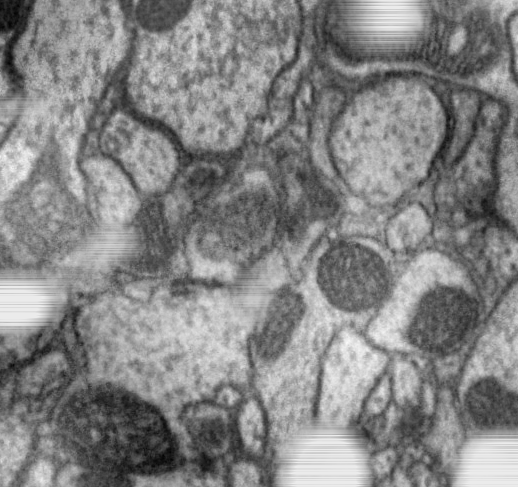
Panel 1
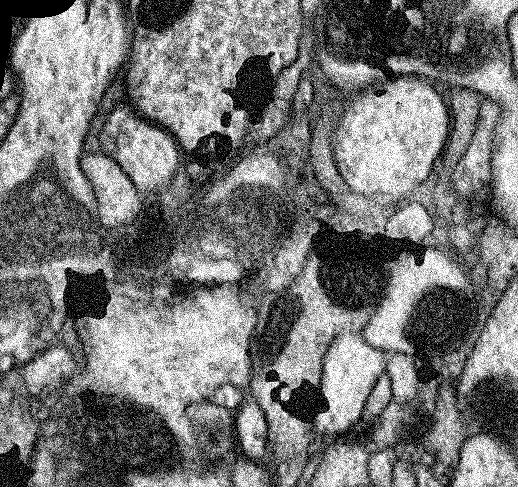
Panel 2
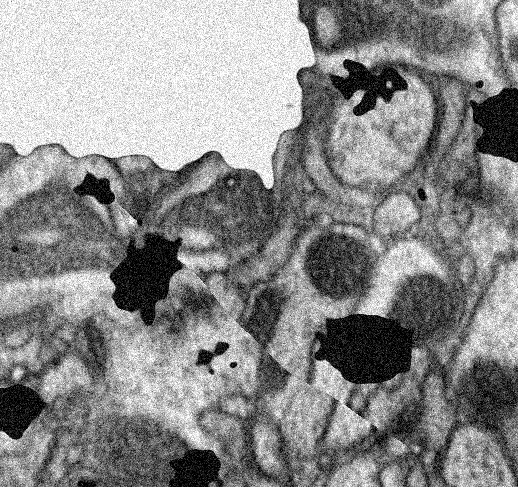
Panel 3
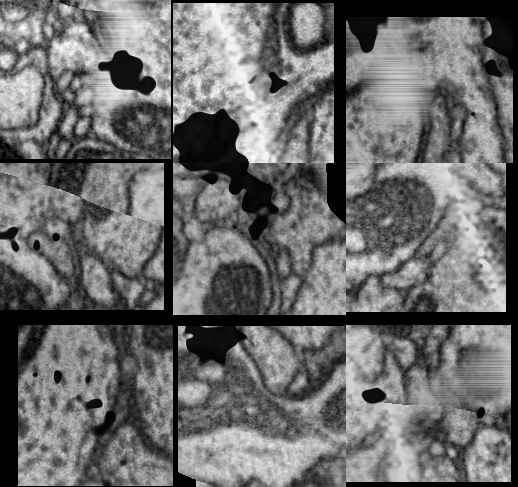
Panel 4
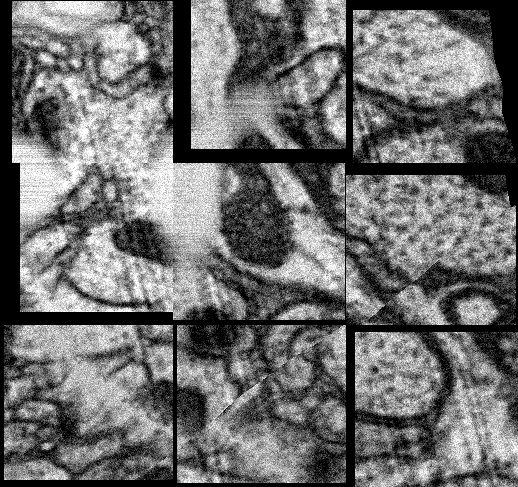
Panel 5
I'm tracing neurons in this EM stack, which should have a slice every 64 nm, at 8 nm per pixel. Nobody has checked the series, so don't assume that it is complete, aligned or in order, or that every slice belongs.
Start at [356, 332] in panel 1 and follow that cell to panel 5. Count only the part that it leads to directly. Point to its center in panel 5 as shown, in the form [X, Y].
[77, 330]

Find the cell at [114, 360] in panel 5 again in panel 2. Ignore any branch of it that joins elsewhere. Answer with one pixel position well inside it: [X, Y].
[379, 400]

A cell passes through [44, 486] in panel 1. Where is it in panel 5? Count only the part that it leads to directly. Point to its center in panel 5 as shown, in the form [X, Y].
[56, 48]

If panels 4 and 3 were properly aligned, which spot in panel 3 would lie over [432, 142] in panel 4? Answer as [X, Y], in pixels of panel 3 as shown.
[446, 127]

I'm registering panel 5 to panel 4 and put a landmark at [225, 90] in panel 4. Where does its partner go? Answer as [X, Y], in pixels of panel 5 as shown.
[395, 244]

